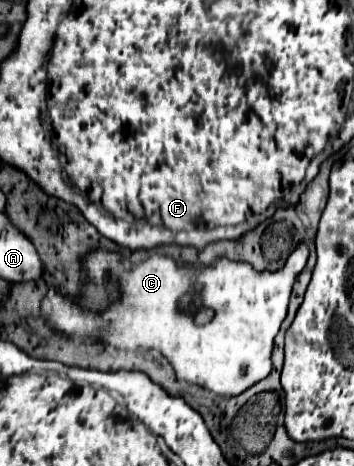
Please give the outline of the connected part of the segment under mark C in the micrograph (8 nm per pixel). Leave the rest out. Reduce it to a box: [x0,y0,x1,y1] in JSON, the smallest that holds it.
[42,243,308,395]

